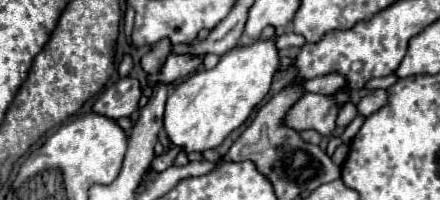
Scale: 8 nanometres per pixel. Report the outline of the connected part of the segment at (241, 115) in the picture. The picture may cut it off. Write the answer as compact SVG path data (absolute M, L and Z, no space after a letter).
M267 28L261 40L251 42L249 46L243 46L243 48L229 50L227 54L221 56L215 68L199 70L187 80L183 80L181 84L177 84L175 88L171 88L167 104L165 104L165 116L163 116L165 132L169 140L183 152L205 152L205 150L217 148L233 130L237 130L249 118L251 110L267 96L277 66L279 66L279 56L275 48L275 34L273 34L273 28Z

